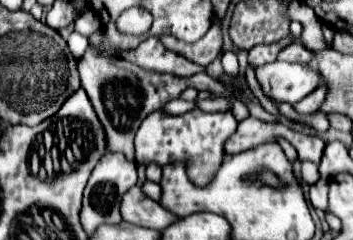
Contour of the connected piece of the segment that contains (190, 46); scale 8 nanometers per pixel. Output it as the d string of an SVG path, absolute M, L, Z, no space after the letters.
M219 21L213 23L211 29L205 33L205 37L201 37L197 43L185 43L185 41L179 41L171 35L163 35L161 41L167 49L177 51L179 55L187 57L189 61L193 61L197 65L209 65L215 57L219 57L219 51L221 51Z

